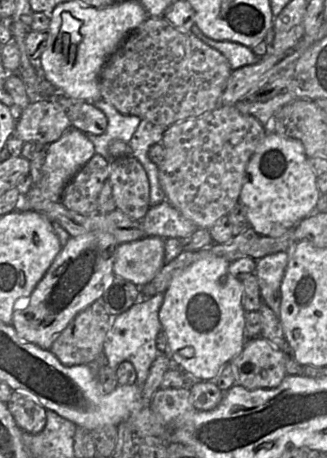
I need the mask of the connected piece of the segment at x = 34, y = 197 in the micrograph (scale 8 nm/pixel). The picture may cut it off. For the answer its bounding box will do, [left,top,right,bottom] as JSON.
[16,127,95,212]

